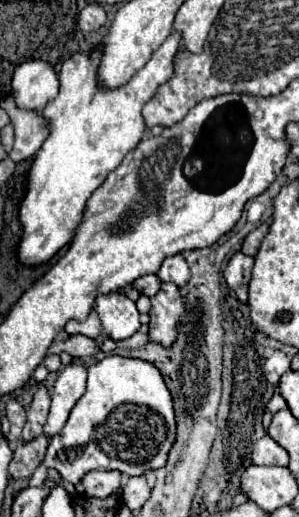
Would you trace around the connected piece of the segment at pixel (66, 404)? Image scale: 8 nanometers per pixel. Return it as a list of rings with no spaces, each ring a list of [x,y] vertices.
[[[70,363],[68,367],[64,367],[64,371],[60,371],[52,389],[50,415],[44,425],[44,433],[48,437],[56,435],[64,427],[72,407],[84,395],[84,389],[86,389],[86,367],[82,363]]]

